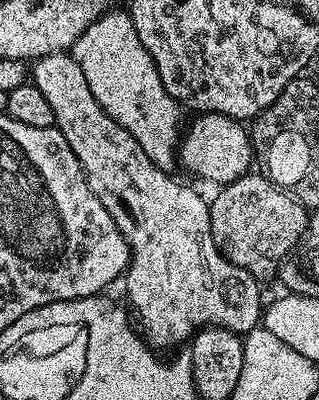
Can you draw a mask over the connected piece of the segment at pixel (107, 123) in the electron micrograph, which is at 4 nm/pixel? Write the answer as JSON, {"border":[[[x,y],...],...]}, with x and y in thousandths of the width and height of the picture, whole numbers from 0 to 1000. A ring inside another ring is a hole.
{"border":[[[232,135],[147,138],[135,148],[107,150],[103,168],[107,213],[129,223],[129,233],[141,233],[141,245],[166,273],[172,315],[197,335],[204,353],[216,353],[216,373],[229,373],[266,433],[279,473],[292,473],[304,503],[329,513],[404,613],[411,660],[398,665],[392,690],[395,765],[417,790],[420,815],[448,840],[448,855],[489,880],[511,883],[520,880],[511,878],[520,868],[549,868],[574,855],[583,860],[618,823],[639,818],[702,818],[740,833],[771,833],[815,815],[815,700],[721,658],[680,623],[661,580],[661,520],[652,500],[636,500],[605,470],[533,448],[539,440],[527,430],[480,413],[480,403],[455,393],[455,373],[442,373],[442,363],[417,353],[398,325],[367,313],[367,303],[354,303],[354,293],[342,293],[342,283],[317,273]]]}

